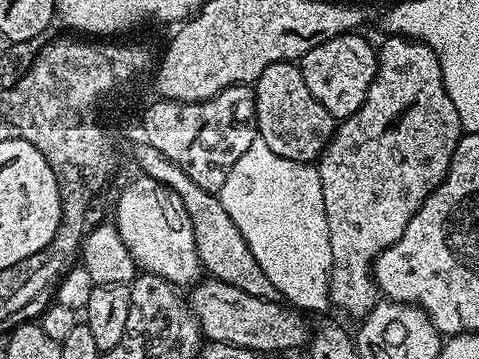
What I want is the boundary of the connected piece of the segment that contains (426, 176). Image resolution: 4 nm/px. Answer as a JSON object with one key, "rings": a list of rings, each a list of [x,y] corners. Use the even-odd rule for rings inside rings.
{"rings":[[[388,36],[383,40],[385,42],[379,43],[376,56],[376,79],[373,80],[366,92],[366,100],[362,100],[362,108],[358,108],[358,112],[354,112],[337,125],[331,140],[328,141],[328,146],[318,159],[318,169],[322,180],[322,200],[326,204],[326,220],[330,228],[330,252],[332,253],[332,275],[330,276],[328,296],[333,307],[337,306],[338,309],[353,314],[356,320],[363,319],[365,314],[370,313],[378,301],[376,280],[372,276],[372,268],[376,258],[382,251],[396,243],[402,236],[402,232],[406,232],[406,224],[410,224],[410,220],[418,212],[418,208],[422,208],[422,204],[430,196],[430,192],[434,192],[434,188],[438,188],[438,184],[450,168],[454,148],[458,148],[458,140],[462,133],[458,112],[454,112],[454,100],[450,100],[450,96],[446,92],[440,61],[434,51],[425,42],[417,42],[415,38]]]}

